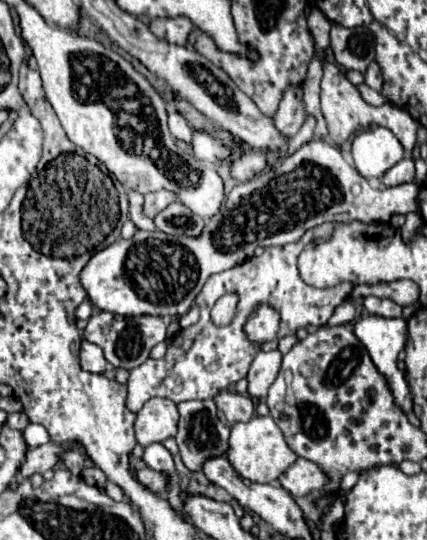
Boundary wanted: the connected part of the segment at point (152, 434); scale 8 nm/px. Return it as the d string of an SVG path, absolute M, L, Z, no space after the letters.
M152 398L136 414L136 440L142 446L154 442L164 442L166 438L176 436L178 410L176 404L168 398Z

